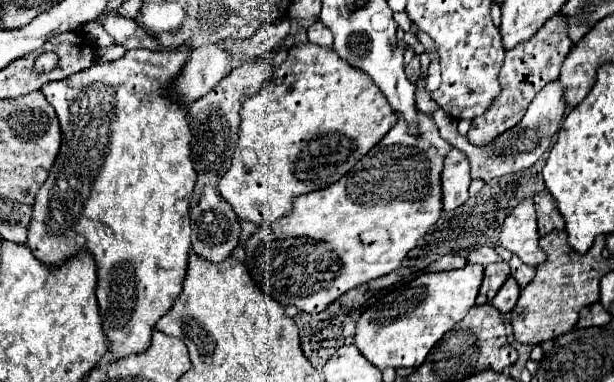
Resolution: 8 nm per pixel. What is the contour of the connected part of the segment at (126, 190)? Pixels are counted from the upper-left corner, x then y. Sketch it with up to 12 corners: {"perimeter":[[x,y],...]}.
{"perimeter":[[190,50],[40,88],[62,148],[28,248],[86,250],[114,360],[182,292]]}

